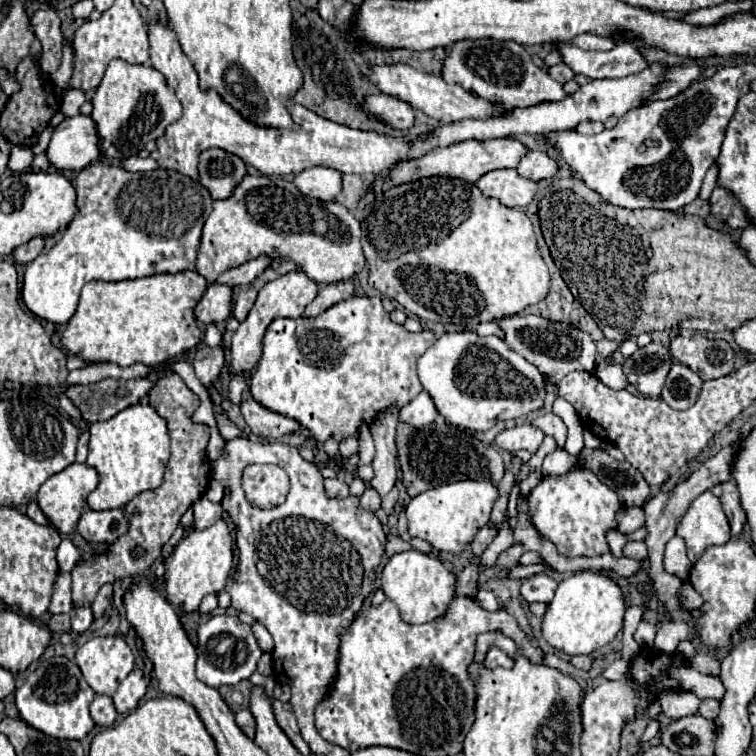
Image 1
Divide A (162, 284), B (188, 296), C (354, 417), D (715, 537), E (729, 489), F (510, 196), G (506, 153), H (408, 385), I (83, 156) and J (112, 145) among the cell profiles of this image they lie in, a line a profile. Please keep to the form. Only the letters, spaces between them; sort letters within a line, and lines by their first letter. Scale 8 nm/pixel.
A B
C H
D
E
F
G
I
J

